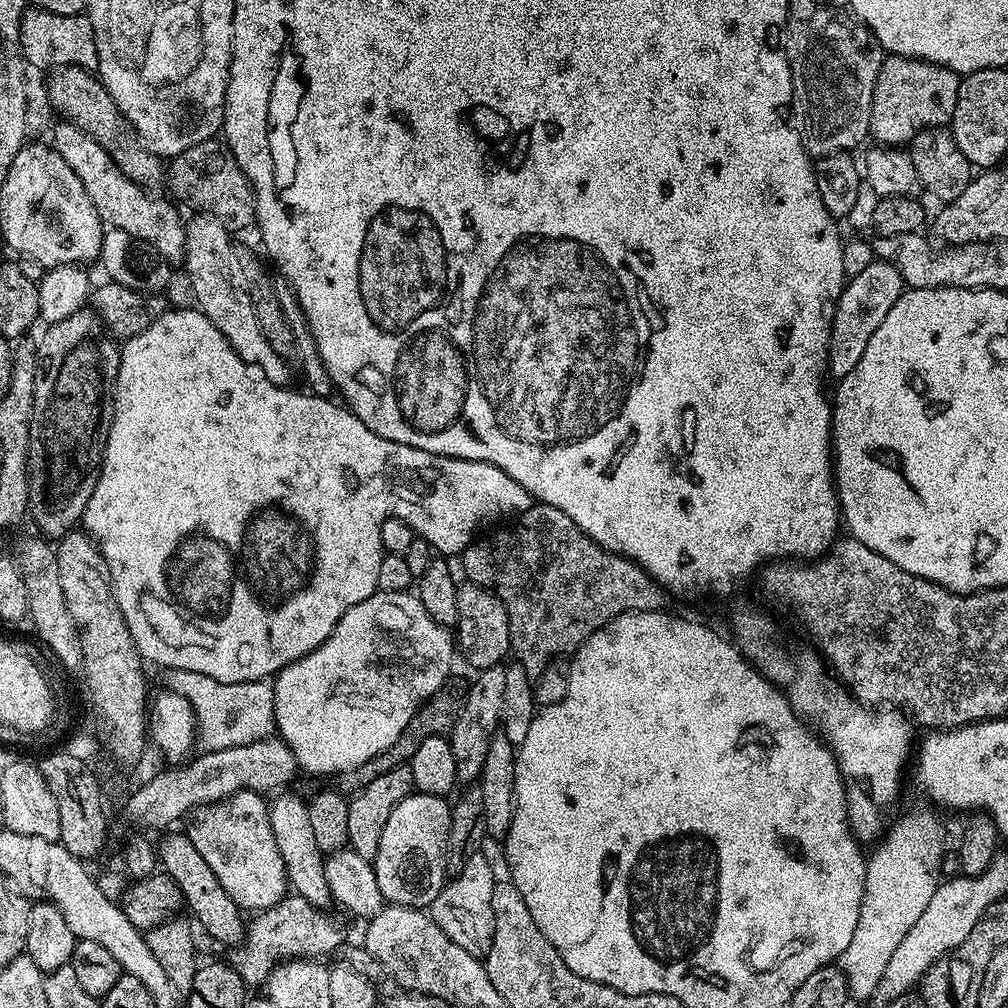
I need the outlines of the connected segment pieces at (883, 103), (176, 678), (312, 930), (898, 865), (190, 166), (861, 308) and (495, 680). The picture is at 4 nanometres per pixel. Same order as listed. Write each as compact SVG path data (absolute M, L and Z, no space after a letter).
M889 55L878 70L878 82L874 82L871 139L880 146L908 146L929 128L951 125L954 106L958 106L960 82L957 73L940 64Z
M194 670L165 671L163 687L167 691L186 698L192 707L192 716L196 719L196 734L198 744L205 752L226 750L228 747L246 746L248 743L258 742L260 739L271 737L274 732L276 719L274 718L274 690L268 680L254 682L238 682L227 684L218 682L214 678L206 678L206 674L194 674Z
M295 894L285 895L274 908L265 908L251 917L243 940L231 949L230 963L245 985L263 985L277 964L285 960L324 958L337 951L345 943L340 924L323 908L315 908L306 898Z
M931 807L918 808L906 813L900 820L885 831L884 837L877 843L878 848L867 857L866 886L863 890L862 907L859 911L858 925L846 950L840 955L838 966L848 979L849 995L856 1001L869 1000L875 995L877 986L886 972L890 957L900 942L910 932L919 915L926 910L927 903L934 896L942 882L942 864L946 859L944 851L944 823Z
M219 139L198 142L198 146L190 146L190 150L182 150L182 154L171 157L166 164L166 188L181 205L189 204L197 213L220 221L229 234L255 225L256 195L252 183L238 166L227 143Z
M873 259L862 274L851 277L845 283L842 294L836 303L836 313L832 323L832 333L828 343L828 372L833 381L840 381L843 376L850 374L858 361L862 359L862 353L866 351L866 345L870 343L870 334L882 326L882 318L890 314L890 306L898 302L898 298L906 291L906 285L902 274L896 268L895 263L885 262L883 259Z
M503 665L483 669L477 676L479 677L476 680L473 679L469 685L466 702L463 703L462 711L458 714L458 719L448 735L458 769L456 778L462 784L475 783L480 777L490 742L500 728L502 699L506 688Z

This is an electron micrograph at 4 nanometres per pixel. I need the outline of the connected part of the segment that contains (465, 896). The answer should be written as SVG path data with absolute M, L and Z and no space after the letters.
M478 854L462 866L460 872L455 873L445 883L443 890L434 898L430 915L432 920L462 950L466 950L472 956L481 958L488 955L490 942L494 938L494 886L498 879L498 873L492 869L490 861L484 857L484 854Z

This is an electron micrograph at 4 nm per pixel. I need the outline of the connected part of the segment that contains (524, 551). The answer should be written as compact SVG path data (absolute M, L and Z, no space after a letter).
M533 503L515 517L514 522L497 527L493 532L496 533L489 540L477 539L462 553L467 583L488 588L504 603L510 622L511 655L534 682L539 680L551 660L575 652L590 634L606 626L615 616L624 612L654 612L665 607L666 593L647 570L619 552L607 552L554 506Z

